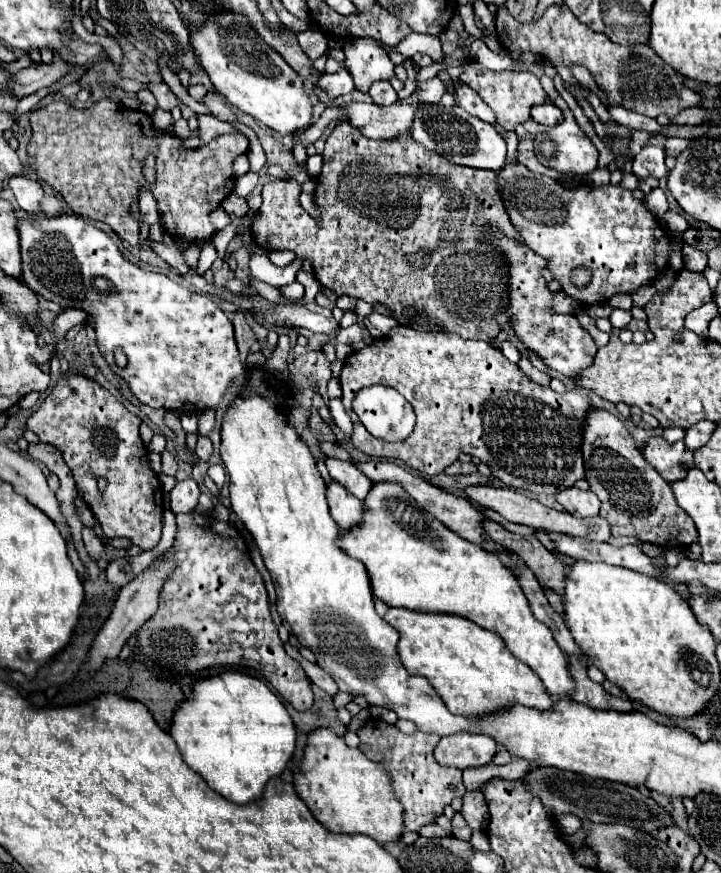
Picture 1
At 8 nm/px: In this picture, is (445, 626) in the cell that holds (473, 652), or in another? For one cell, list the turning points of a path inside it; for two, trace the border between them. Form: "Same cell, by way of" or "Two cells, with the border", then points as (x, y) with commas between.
Same cell, by way of (457, 635)

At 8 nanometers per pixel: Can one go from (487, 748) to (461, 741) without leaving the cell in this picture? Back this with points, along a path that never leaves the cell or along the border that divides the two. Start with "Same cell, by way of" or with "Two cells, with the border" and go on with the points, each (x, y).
Same cell, by way of (474, 741)

